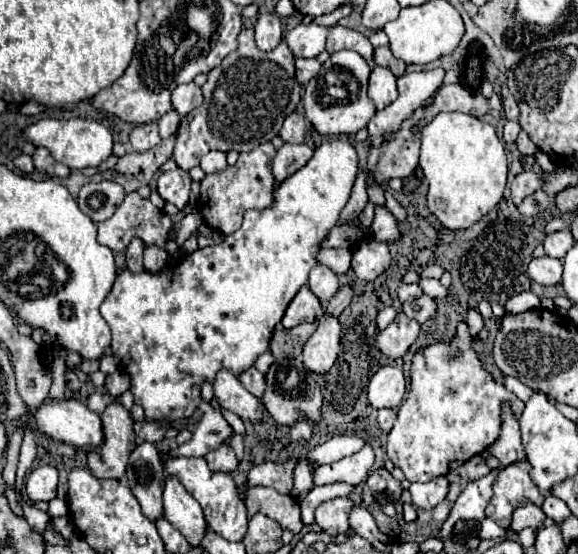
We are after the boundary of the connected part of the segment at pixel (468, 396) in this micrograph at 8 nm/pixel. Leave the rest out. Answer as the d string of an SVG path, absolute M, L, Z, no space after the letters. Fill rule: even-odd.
M464 322L458 326L458 334L454 342L444 344L436 342L426 350L414 354L412 358L412 384L408 398L400 404L398 418L394 428L388 434L388 458L398 466L406 480L410 482L428 482L438 476L446 476L450 470L462 466L476 454L482 454L492 442L496 442L500 434L500 402L508 400L512 410L522 412L522 402L510 394L500 382L496 382L476 358L472 350L472 336Z

